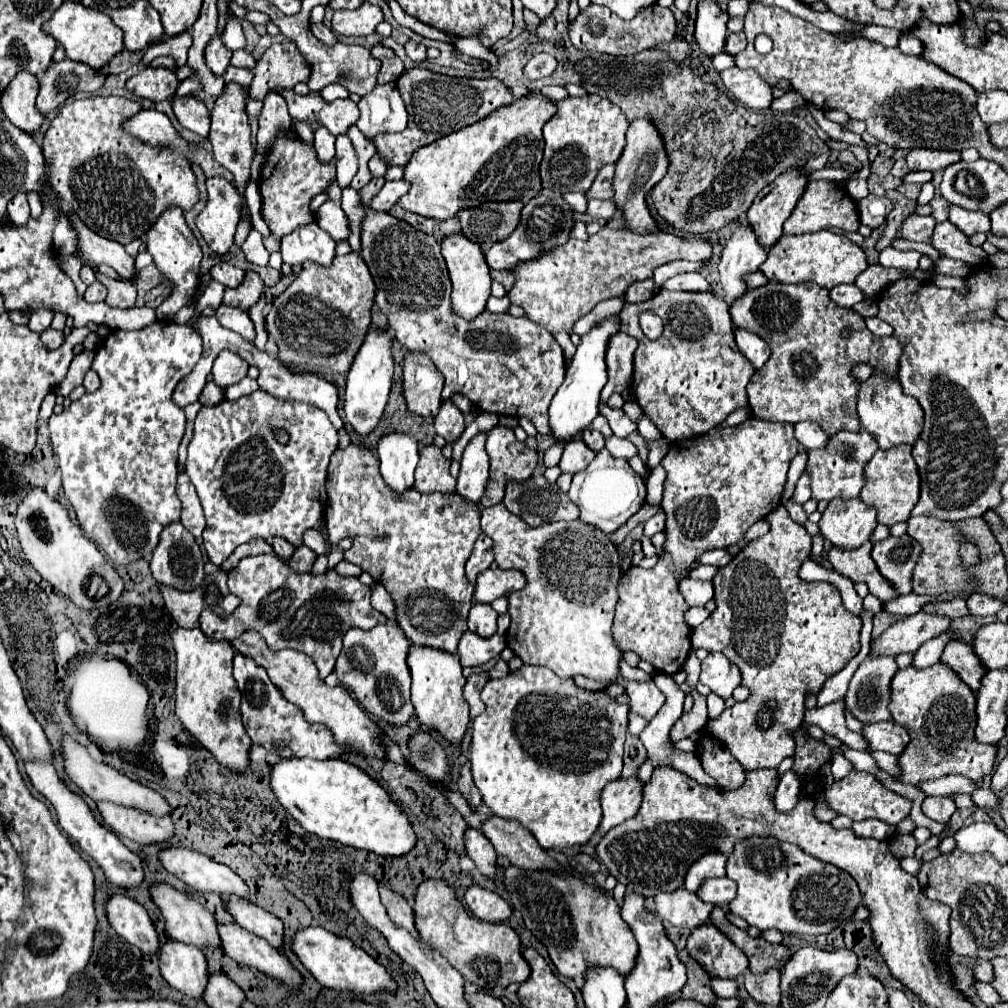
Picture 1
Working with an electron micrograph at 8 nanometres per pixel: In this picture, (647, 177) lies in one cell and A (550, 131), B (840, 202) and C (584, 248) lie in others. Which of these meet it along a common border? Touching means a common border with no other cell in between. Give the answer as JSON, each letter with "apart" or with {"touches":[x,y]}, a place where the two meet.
{"A":{"touches":[625,143]},"B":"apart","C":{"touches":[642,232]}}

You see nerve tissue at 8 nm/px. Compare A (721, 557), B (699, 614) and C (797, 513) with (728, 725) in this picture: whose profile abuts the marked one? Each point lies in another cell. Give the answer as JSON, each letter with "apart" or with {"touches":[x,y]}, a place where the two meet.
{"A":{"touches":[726,564]},"B":{"touches":[702,621]},"C":{"touches":[790,516]}}

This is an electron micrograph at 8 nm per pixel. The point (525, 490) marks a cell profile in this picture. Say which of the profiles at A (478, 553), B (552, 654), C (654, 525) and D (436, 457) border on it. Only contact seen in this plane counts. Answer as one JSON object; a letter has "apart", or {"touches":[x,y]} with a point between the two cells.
{"A":"apart","B":{"touches":[531,524]},"C":"apart","D":"apart"}

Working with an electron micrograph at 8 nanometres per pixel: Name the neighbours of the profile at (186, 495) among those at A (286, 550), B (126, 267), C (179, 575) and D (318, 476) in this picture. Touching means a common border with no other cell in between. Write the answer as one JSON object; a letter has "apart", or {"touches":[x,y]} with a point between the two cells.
{"A":"apart","B":"apart","C":{"touches":[187,529]},"D":{"touches":[199,500]}}

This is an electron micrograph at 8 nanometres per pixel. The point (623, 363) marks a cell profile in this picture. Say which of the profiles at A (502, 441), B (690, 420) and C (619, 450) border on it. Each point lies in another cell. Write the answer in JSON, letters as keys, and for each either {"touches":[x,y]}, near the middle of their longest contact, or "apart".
{"A":"apart","B":{"touches":[634,351]},"C":"apart"}

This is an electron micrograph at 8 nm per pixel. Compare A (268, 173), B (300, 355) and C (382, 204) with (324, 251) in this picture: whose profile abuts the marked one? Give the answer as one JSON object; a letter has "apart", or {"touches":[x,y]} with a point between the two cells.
{"A":{"touches":[292,231]},"B":{"touches":[318,263]},"C":"apart"}

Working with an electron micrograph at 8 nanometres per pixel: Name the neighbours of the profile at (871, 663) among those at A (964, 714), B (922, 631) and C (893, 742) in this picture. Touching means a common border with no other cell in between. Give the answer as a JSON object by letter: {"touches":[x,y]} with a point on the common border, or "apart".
{"A":{"touches":[890,695]},"B":{"touches":[882,655]},"C":{"touches":[877,722]}}

